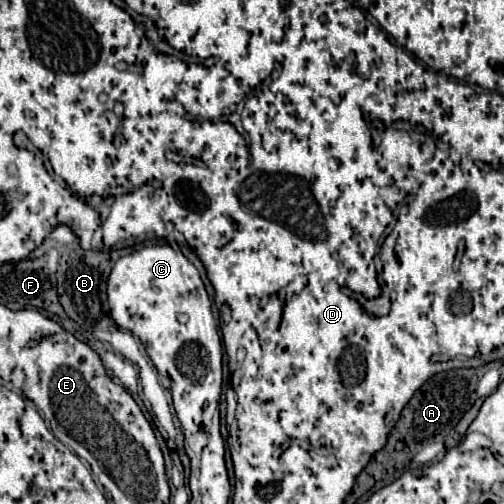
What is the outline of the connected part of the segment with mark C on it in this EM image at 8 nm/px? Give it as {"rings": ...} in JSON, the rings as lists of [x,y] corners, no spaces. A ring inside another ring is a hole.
{"rings":[[[145,246],[137,252],[121,256],[113,264],[111,274],[107,278],[107,300],[111,308],[111,318],[117,322],[117,326],[127,328],[135,336],[139,336],[139,340],[143,342],[159,374],[167,374],[171,378],[173,408],[181,422],[185,438],[189,438],[199,428],[203,406],[207,402],[220,402],[223,382],[222,337],[215,326],[215,320],[211,314],[211,302],[207,298],[207,292],[197,268],[181,252],[175,252],[171,246]],[[179,312],[189,314],[189,320],[185,324],[177,320]]]}

